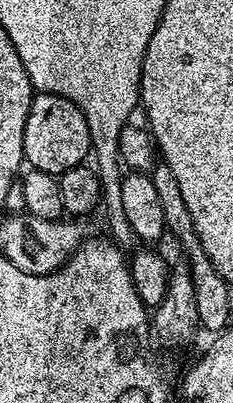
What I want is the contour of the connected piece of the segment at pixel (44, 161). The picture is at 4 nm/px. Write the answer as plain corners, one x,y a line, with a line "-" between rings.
36,92
31,98
29,119
25,119
24,162
37,171
60,175
84,164
90,153
89,127
85,123
85,115
81,115
78,107
61,95

